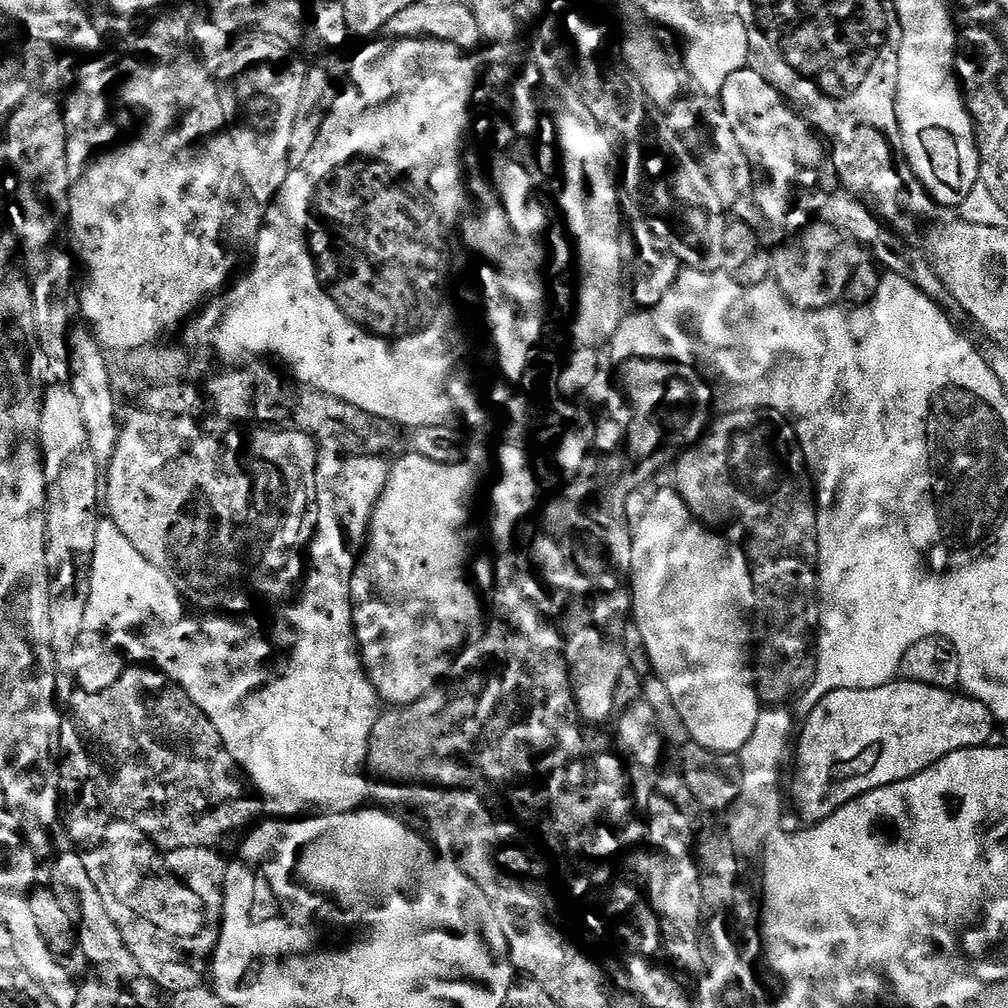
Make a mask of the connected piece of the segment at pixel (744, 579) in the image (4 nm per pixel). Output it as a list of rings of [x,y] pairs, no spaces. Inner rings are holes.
[[[675,487],[662,488],[654,494],[646,518],[634,530],[630,595],[630,616],[642,630],[646,650],[650,650],[655,679],[670,690],[691,743],[715,752],[739,754],[742,746],[750,742],[762,711],[754,671],[754,628],[750,623],[756,591],[748,553],[727,535],[697,520]]]

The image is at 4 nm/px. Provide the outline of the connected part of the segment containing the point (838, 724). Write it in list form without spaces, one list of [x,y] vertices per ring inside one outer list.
[[[897,678],[892,683],[886,686],[878,686],[874,690],[834,690],[830,694],[826,694],[822,698],[822,702],[818,702],[818,706],[814,706],[814,710],[806,717],[803,724],[802,736],[800,738],[799,735],[798,738],[800,746],[797,750],[795,747],[794,750],[794,756],[796,752],[796,777],[792,780],[792,800],[796,803],[801,818],[809,825],[819,824],[821,820],[830,818],[839,808],[846,806],[852,800],[856,800],[862,794],[873,792],[882,786],[890,786],[894,782],[902,782],[911,776],[917,776],[931,764],[937,764],[942,758],[946,758],[958,750],[985,747],[991,741],[988,739],[991,738],[992,731],[997,731],[998,728],[996,719],[990,714],[990,710],[986,710],[986,706],[982,706],[982,702],[978,702],[972,696],[947,688],[931,688],[922,682],[910,682],[903,678]]]

